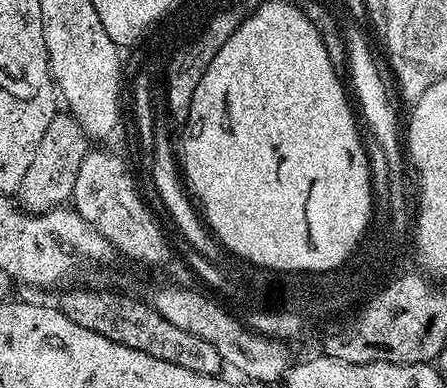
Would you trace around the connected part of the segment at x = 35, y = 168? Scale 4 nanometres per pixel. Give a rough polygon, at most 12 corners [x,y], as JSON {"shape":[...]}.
{"shape":[[56,113],[21,171],[17,205],[63,207],[87,151],[71,114]]}

